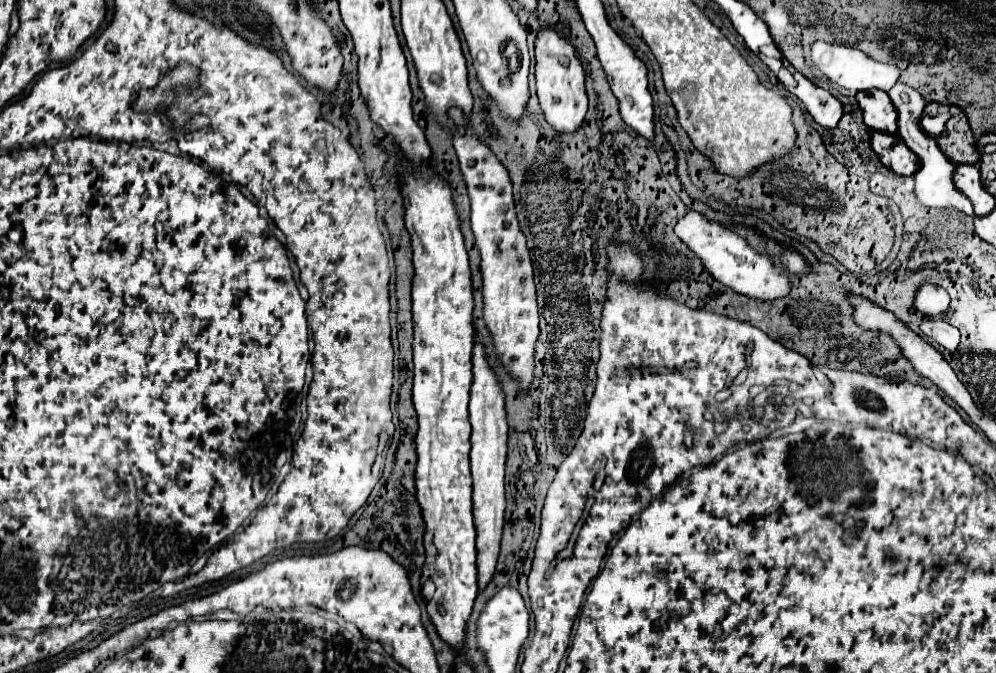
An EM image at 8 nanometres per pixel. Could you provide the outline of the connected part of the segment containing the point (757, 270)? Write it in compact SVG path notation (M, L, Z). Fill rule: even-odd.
M688 211L682 219L678 219L674 233L684 245L688 245L688 249L692 249L700 257L702 267L710 275L714 275L718 283L734 289L740 295L760 299L760 301L774 301L786 297L792 289L788 273L776 269L766 255L756 253L748 245L748 241L742 239L742 235L734 231L726 231L722 225L710 223L706 217L702 217L696 211Z

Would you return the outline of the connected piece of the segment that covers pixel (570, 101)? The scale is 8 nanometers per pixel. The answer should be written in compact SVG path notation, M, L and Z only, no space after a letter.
M542 27L536 37L536 87L540 107L546 121L560 133L576 131L588 111L588 95L584 89L584 67L574 51L574 47L552 27Z

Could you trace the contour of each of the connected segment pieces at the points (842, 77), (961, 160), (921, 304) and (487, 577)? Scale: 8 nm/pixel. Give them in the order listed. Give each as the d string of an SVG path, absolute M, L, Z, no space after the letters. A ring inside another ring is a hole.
M816 41L812 45L812 61L816 63L816 67L836 85L848 89L848 91L870 91L870 89L882 89L882 91L890 91L896 81L900 79L900 69L894 63L880 63L870 59L866 53L854 49L854 47L844 47L844 45L832 45L832 43L824 43L824 41Z
M938 103L938 113L944 111L952 111L954 117L946 123L944 133L936 137L936 143L954 165L976 165L980 161L980 155L976 151L976 139L966 115L958 107L946 107Z
M924 285L918 289L916 293L916 301L914 301L916 309L928 317L936 317L948 311L950 305L950 297L942 287L936 285Z
M480 341L474 343L472 349L472 389L470 389L470 423L472 423L472 449L470 449L470 465L472 465L472 515L476 527L476 569L478 569L478 589L486 589L496 571L496 561L500 555L502 527L504 527L504 465L506 465L506 439L508 439L508 423L504 409L504 391L492 367L486 361L486 351Z

